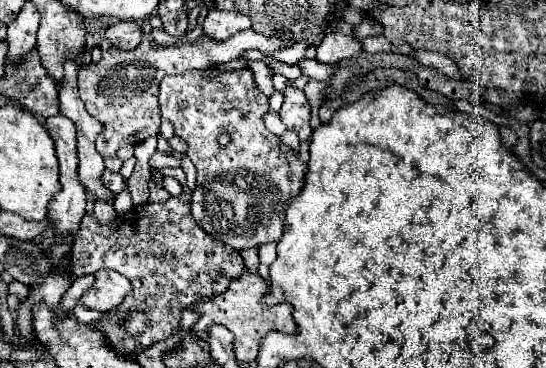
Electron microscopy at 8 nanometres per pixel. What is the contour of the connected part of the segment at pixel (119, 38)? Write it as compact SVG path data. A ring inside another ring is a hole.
M121 20L121 22L115 22L111 28L107 28L105 32L105 38L121 48L121 50L133 50L135 46L141 44L143 40L143 32L141 32L141 26L137 22L129 22L129 20Z

